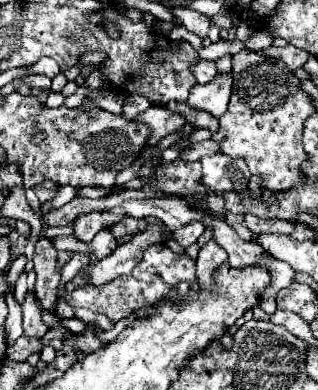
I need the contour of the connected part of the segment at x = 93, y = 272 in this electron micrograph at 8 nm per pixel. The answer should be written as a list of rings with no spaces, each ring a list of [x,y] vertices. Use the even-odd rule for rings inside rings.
[[[149,225],[149,229],[143,235],[131,237],[131,241],[127,241],[125,245],[119,245],[113,253],[109,253],[99,263],[89,263],[87,265],[87,285],[103,287],[111,283],[115,277],[129,275],[131,269],[139,263],[145,249],[161,241],[163,241],[161,227]]]

